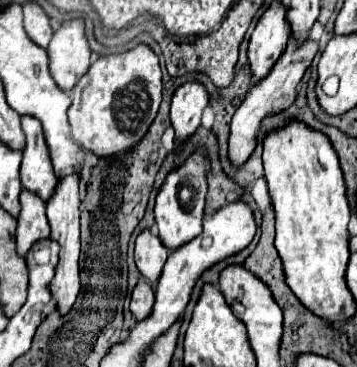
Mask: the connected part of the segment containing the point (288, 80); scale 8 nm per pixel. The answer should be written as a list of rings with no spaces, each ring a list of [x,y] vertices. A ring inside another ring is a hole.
[[[291,40],[287,50],[283,52],[283,56],[277,60],[277,64],[271,68],[269,76],[265,80],[259,82],[259,86],[251,86],[247,98],[243,100],[243,104],[235,110],[233,118],[231,118],[231,124],[229,124],[229,162],[233,166],[243,166],[249,156],[253,154],[255,146],[257,146],[257,136],[259,136],[259,126],[261,122],[271,116],[271,114],[279,114],[283,110],[287,110],[293,100],[295,100],[295,88],[297,84],[301,82],[307,66],[311,64],[313,56],[317,54],[319,50],[319,44],[313,42],[313,40],[305,40],[303,44],[295,46],[295,42]]]

